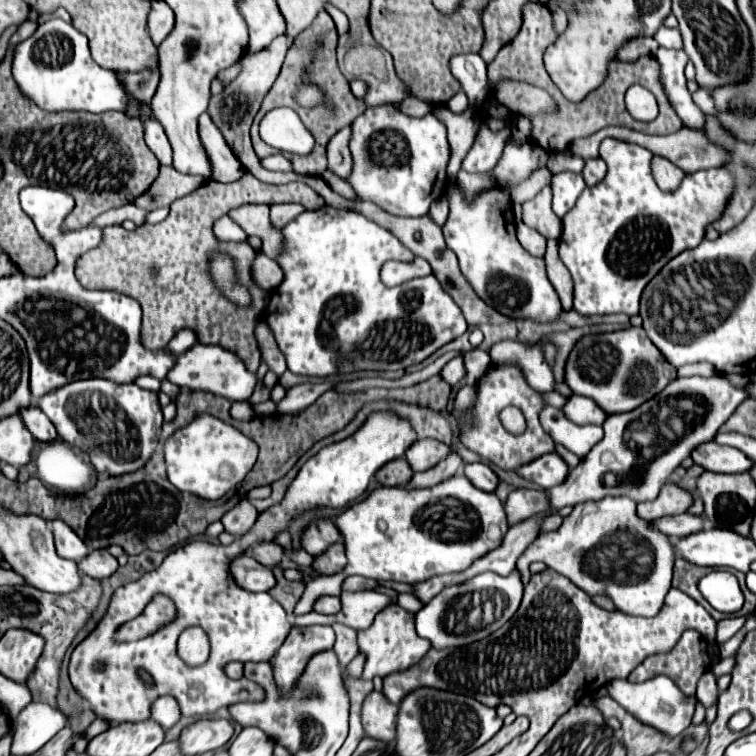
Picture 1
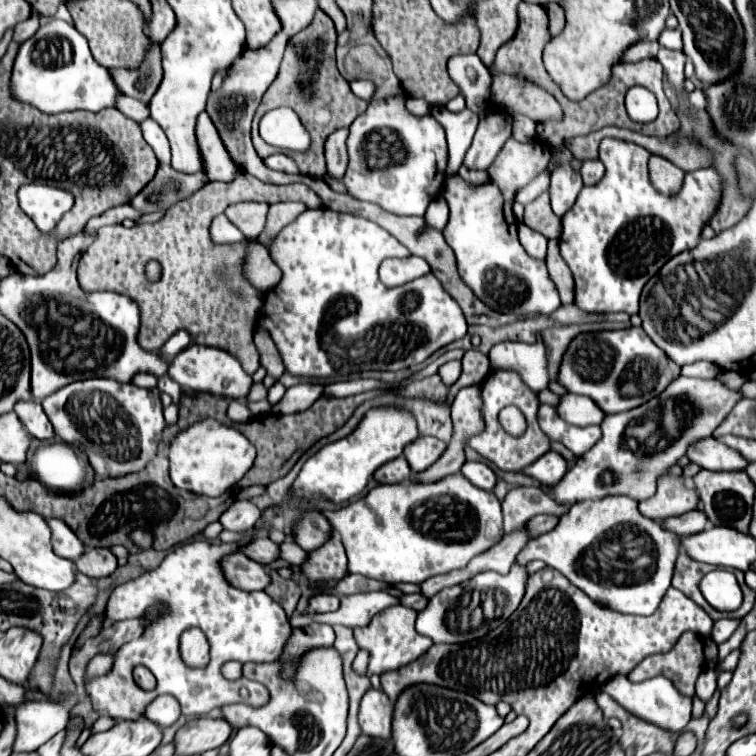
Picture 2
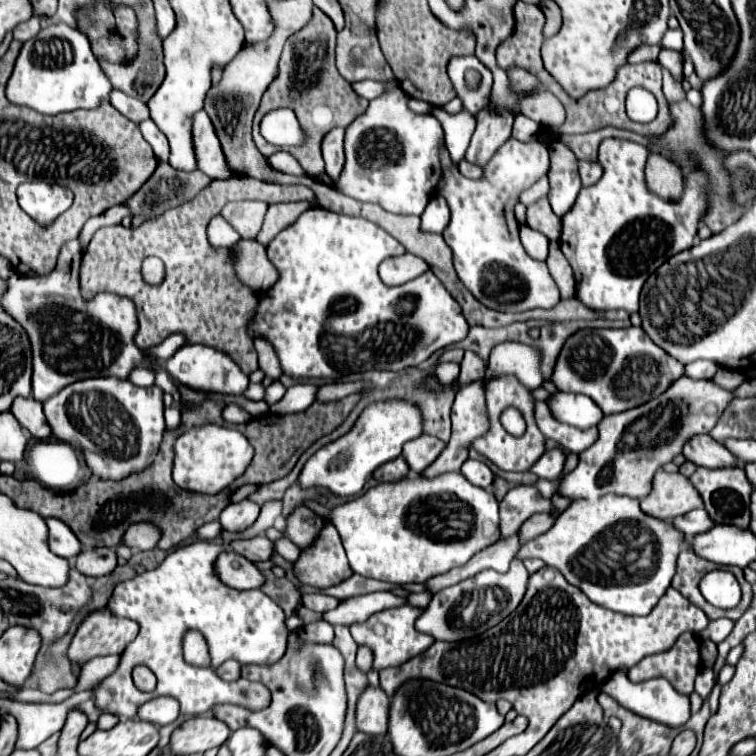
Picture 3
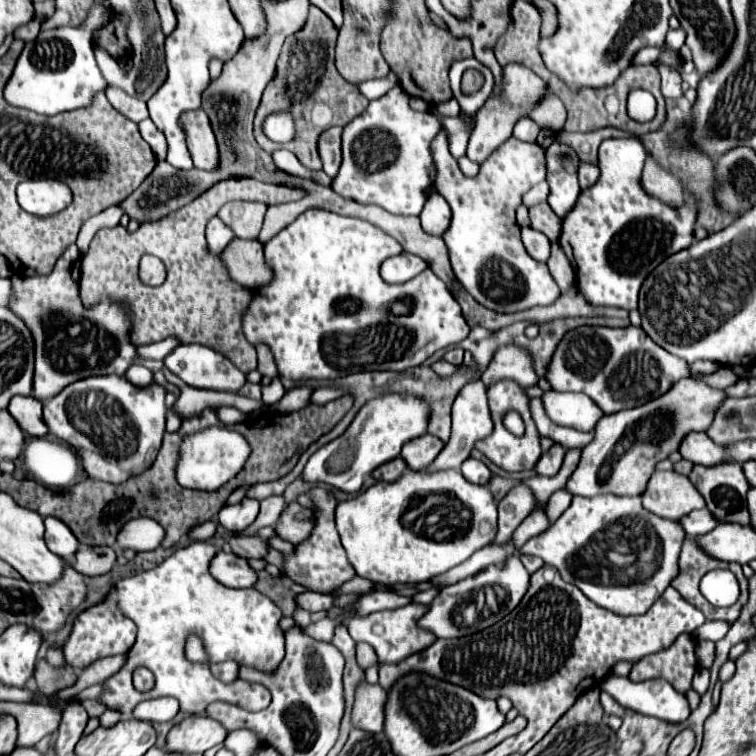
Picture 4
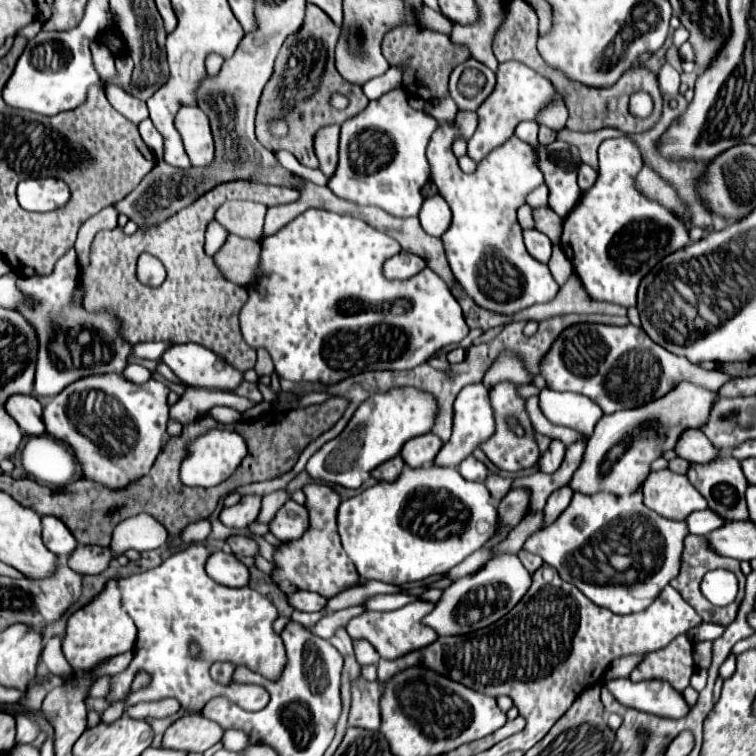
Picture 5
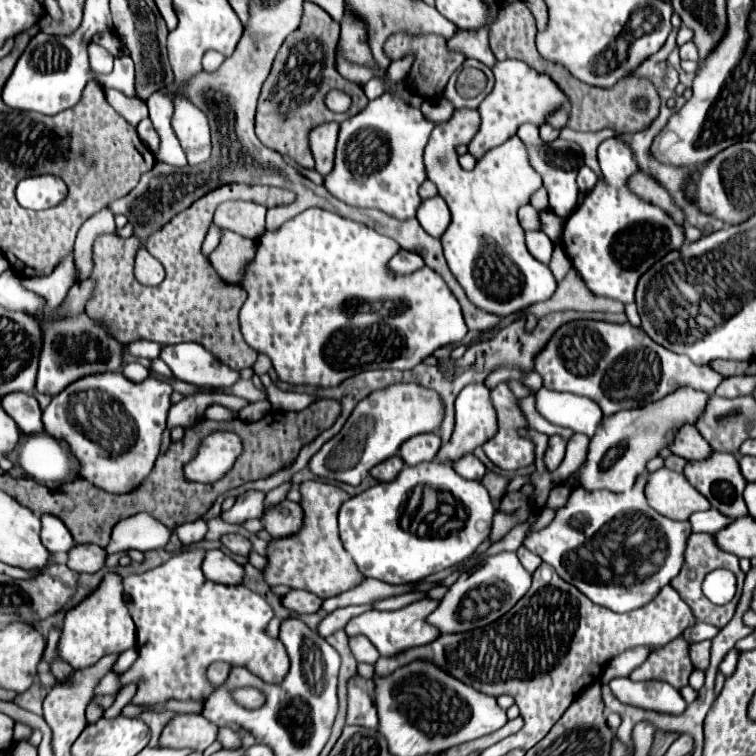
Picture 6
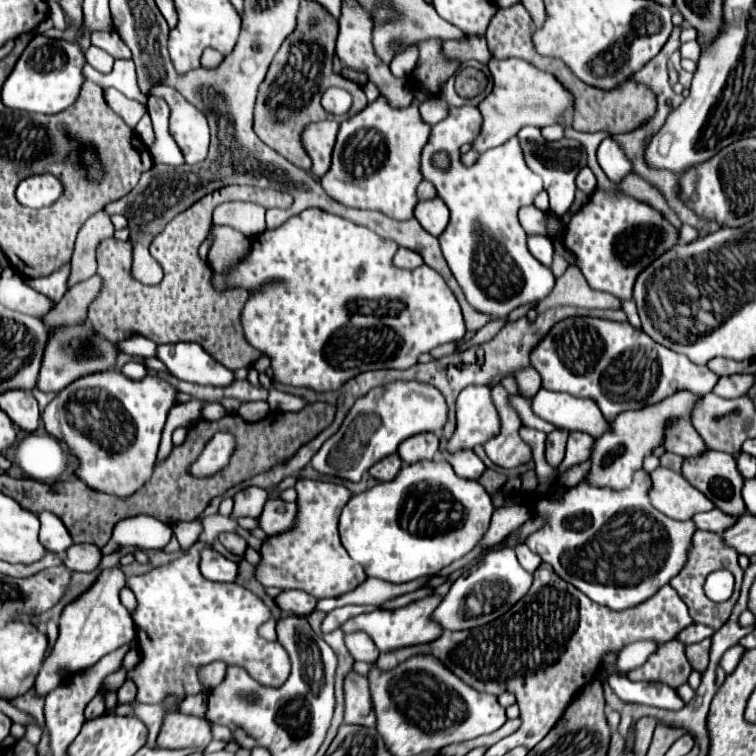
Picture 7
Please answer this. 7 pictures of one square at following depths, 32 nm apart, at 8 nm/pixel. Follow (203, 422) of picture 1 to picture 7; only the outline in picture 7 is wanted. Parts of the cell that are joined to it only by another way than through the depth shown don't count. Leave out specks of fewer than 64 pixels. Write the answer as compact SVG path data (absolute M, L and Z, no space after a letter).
M216 434L200 454L200 458L190 466L190 472L194 476L210 476L216 474L220 468L224 468L230 462L234 450L234 438L230 434Z

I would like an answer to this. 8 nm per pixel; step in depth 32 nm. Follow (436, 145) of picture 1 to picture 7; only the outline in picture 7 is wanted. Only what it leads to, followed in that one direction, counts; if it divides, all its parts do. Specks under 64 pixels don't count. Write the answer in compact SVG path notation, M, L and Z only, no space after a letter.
M378 98L360 114L340 124L332 150L332 166L328 174L320 178L320 184L330 198L348 208L380 210L390 218L410 220L418 202L416 186L422 182L418 164L428 134L430 126L420 120L416 104L394 110L384 98Z

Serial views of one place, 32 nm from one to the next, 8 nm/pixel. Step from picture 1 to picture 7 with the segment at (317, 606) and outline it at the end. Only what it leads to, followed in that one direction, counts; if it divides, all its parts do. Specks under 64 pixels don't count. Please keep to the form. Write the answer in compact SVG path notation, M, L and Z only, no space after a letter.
M284 590L274 598L274 602L284 614L310 614L316 606L316 598L304 590Z

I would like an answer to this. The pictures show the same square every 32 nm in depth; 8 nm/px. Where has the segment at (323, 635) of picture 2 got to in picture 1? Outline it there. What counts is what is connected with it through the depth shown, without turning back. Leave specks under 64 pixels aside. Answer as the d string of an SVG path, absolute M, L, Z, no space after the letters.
M294 626L280 646L276 656L270 660L274 666L274 678L282 690L288 690L296 684L302 674L308 658L320 650L330 650L334 646L332 626Z

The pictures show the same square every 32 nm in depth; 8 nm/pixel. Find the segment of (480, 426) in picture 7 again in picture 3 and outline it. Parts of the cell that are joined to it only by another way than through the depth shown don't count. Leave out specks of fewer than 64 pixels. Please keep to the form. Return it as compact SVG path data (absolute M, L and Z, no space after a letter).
M478 380L478 382L466 384L458 390L454 406L452 406L452 438L446 444L446 448L440 452L436 462L432 462L432 466L428 466L428 470L424 470L422 474L424 476L438 476L444 472L458 472L460 466L468 458L472 438L480 438L486 432L488 432L488 412L484 410L484 382Z

